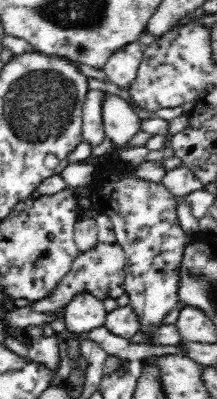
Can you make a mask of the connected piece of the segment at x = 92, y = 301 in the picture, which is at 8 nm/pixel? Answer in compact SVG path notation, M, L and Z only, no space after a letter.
M83 291L74 294L66 302L64 311L67 334L78 335L100 327L107 313L103 301L93 293Z

